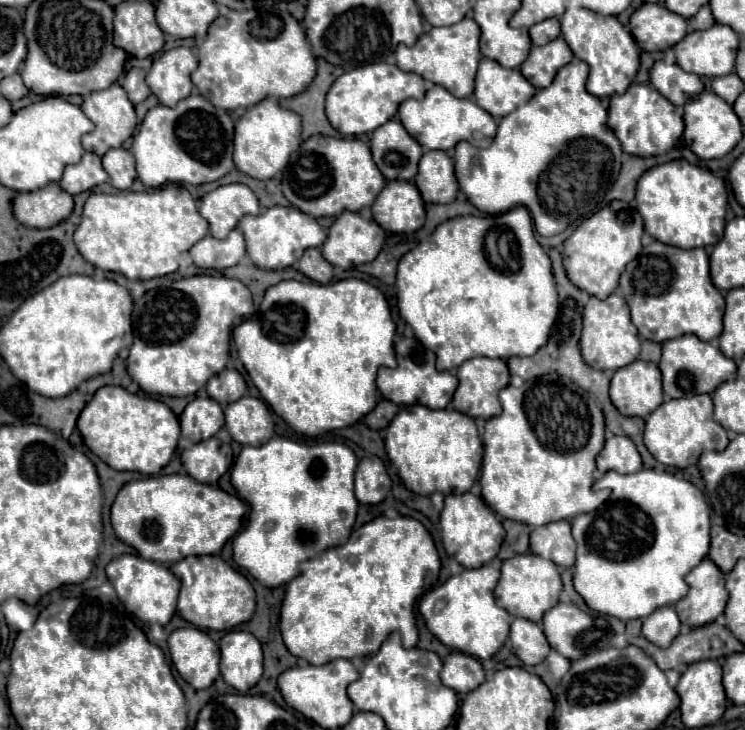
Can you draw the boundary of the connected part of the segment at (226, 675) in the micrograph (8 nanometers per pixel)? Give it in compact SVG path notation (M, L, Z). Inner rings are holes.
M229 631L221 641L221 677L233 689L245 693L263 675L261 643L245 631Z

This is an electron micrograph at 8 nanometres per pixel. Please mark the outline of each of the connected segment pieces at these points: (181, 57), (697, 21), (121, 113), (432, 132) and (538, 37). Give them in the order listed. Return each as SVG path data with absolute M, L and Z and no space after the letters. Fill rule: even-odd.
M175 47L161 53L151 71L147 73L147 85L161 105L173 107L177 101L191 95L191 71L197 67L197 57L187 47Z
M703 5L703 7L699 9L699 13L697 13L695 17L689 19L689 25L691 25L691 29L695 29L695 31L701 31L701 29L709 29L709 27L713 27L713 25L715 25L715 19L713 19L713 15L711 15L709 5Z
M113 83L109 89L93 91L91 95L87 95L85 101L83 101L83 105L81 105L81 109L83 109L83 113L95 123L95 129L93 129L91 133L83 135L83 139L81 139L85 151L103 155L107 149L121 147L123 141L127 141L127 139L135 133L137 115L135 115L133 103L127 99L125 89L123 89L121 85L117 85L117 83Z
M433 85L423 99L407 99L399 105L399 121L405 125L407 133L423 149L441 149L447 151L459 141L469 141L475 147L489 147L497 131L495 119L485 113L473 99L453 97L445 87Z
M545 19L545 21L537 23L537 25L533 25L529 29L529 35L531 35L533 45L545 45L545 43L557 39L561 35L559 19Z

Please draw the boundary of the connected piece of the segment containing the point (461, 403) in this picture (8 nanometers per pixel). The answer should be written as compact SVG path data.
M473 357L465 363L459 365L457 369L457 379L459 387L453 395L453 407L473 419L483 417L491 419L501 413L501 403L499 403L499 391L509 385L509 369L503 359L489 359L489 357Z

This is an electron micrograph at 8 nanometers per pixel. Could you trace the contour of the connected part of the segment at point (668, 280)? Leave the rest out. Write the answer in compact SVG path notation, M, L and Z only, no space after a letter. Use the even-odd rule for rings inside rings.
M653 241L635 261L631 261L619 279L621 295L627 299L631 319L649 341L669 341L685 333L711 341L721 335L725 299L709 279L709 257L705 249L679 249Z

